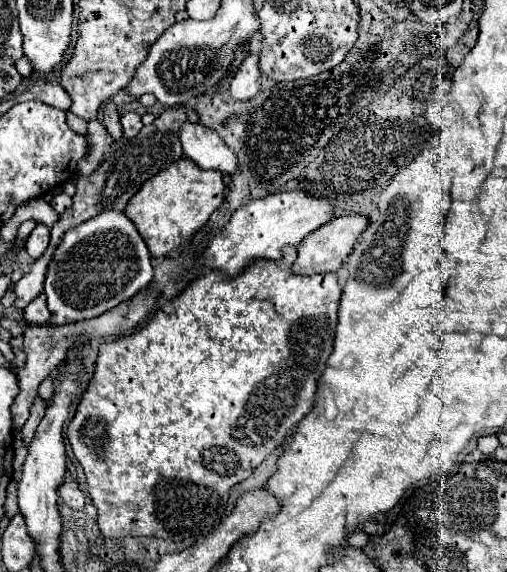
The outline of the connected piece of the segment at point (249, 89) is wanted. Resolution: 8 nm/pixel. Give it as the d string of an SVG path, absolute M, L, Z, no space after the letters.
M254 52L246 54L244 62L240 64L238 72L230 82L230 94L234 100L248 100L258 92L260 76L262 76L258 70L258 60L260 60L260 54L254 54Z

